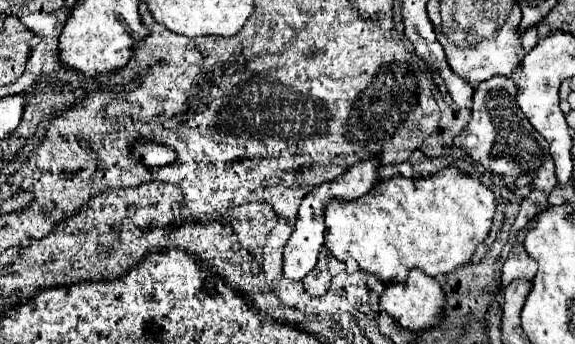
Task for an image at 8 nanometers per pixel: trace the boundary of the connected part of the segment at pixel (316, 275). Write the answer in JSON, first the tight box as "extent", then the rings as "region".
{"extent":[303,252,331,296],"region":[[[321,252],[317,266],[303,278],[303,284],[311,296],[323,296],[329,290],[329,280],[331,280],[331,274],[327,270],[327,254]]]}

